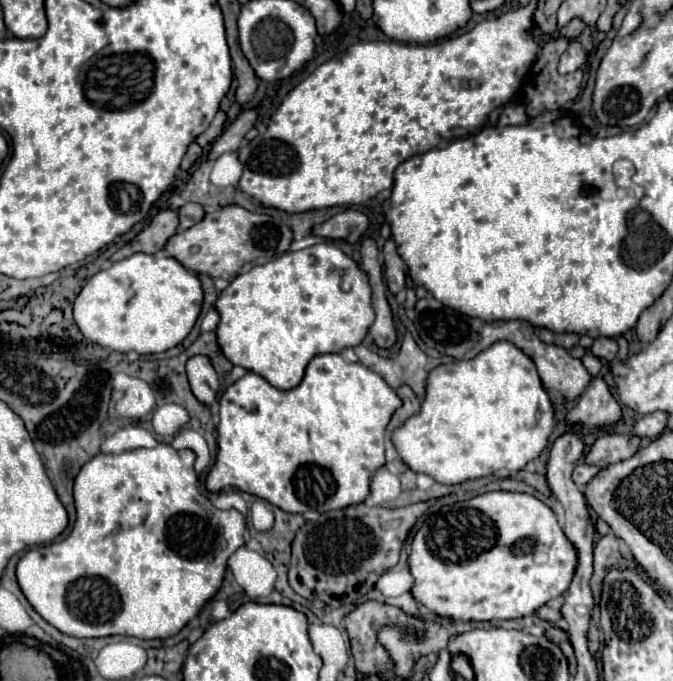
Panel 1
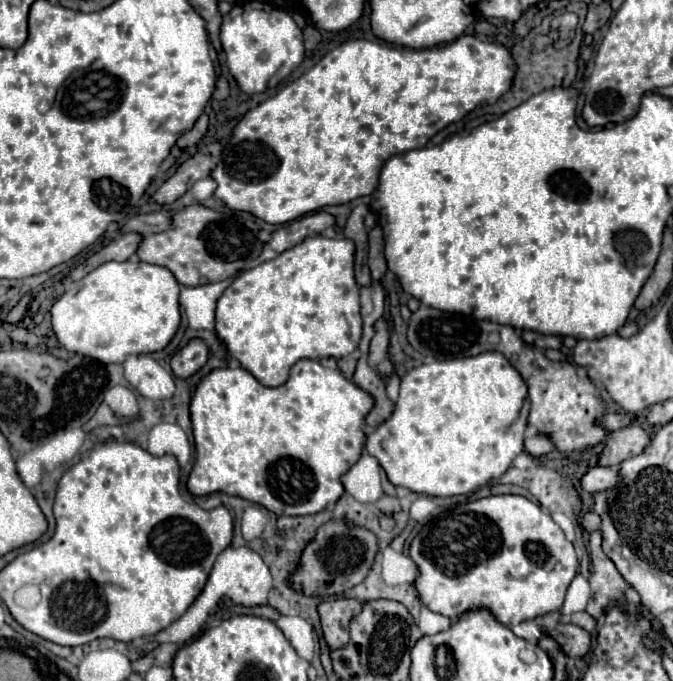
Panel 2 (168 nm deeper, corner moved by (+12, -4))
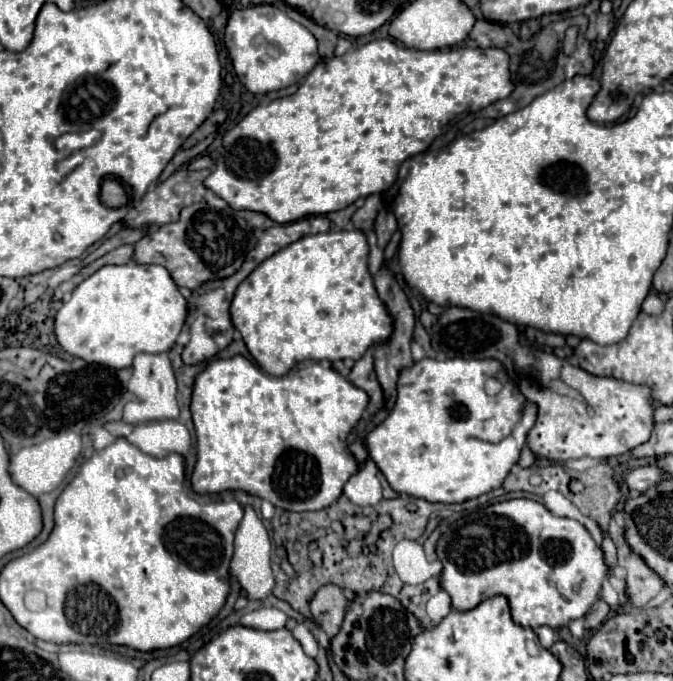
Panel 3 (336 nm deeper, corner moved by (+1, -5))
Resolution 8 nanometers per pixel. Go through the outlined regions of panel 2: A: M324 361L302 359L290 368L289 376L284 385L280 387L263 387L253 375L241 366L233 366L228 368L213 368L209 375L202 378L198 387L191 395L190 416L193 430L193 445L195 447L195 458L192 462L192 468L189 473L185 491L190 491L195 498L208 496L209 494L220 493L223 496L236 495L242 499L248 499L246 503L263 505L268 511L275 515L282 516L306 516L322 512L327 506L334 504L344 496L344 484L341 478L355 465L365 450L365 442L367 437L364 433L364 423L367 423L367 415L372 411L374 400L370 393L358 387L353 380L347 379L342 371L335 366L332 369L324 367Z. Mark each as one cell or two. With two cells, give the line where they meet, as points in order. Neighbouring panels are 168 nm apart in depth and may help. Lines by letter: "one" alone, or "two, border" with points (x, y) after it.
A: one

